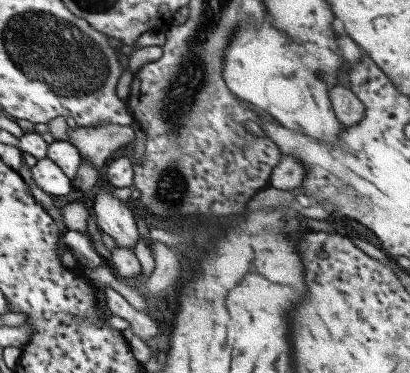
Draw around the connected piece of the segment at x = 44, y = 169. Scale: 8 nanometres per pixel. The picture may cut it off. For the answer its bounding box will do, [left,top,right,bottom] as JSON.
[30,157,72,195]

